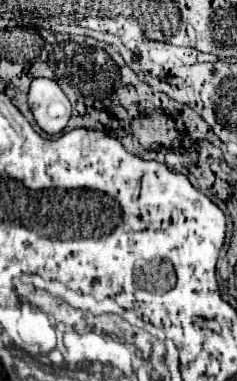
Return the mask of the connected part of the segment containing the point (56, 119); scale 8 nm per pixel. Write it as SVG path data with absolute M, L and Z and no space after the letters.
M35 78L27 94L37 126L47 134L59 134L71 116L71 102L51 78Z

